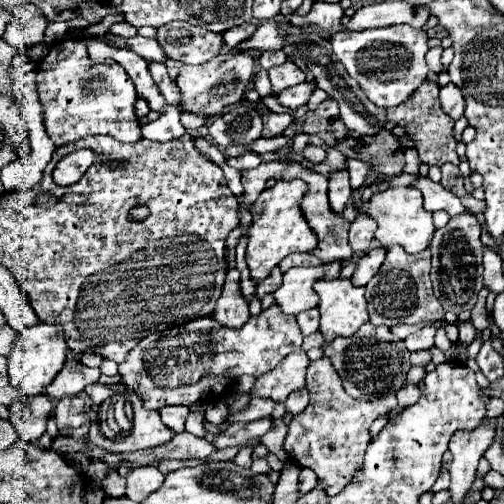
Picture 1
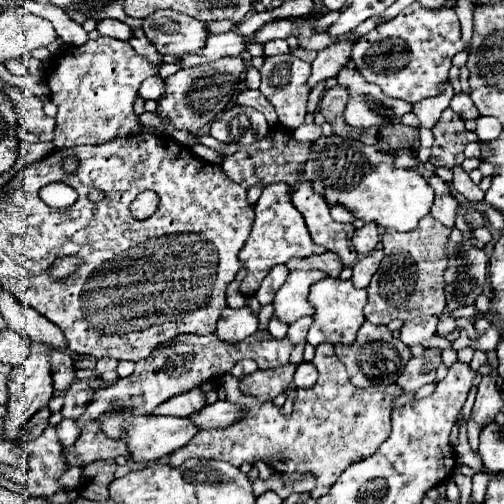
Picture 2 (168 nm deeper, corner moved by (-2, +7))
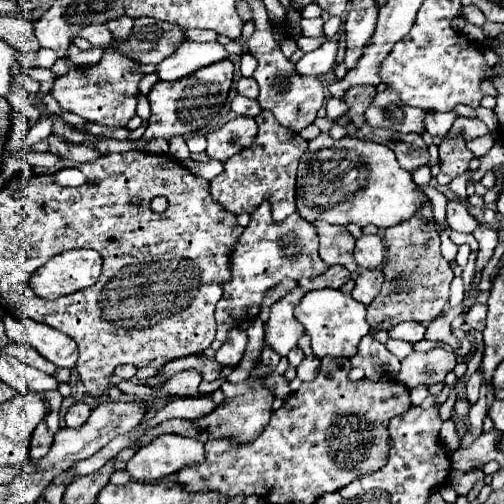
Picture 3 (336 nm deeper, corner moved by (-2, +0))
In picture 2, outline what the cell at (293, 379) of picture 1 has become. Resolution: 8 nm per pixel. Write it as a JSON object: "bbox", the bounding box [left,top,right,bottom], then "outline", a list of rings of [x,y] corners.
{"bbox":[240,364,294,402],"outline":[[[294,364],[272,370],[256,370],[240,380],[240,390],[244,390],[248,396],[256,396],[260,402],[270,402],[292,384],[294,370]]]}

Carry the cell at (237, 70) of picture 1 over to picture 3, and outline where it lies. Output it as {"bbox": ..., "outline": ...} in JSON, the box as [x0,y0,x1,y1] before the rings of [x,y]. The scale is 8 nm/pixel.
{"bbox":[142,59,234,141],"outline":[[[224,59],[220,63],[212,63],[212,67],[202,67],[200,71],[196,71],[196,75],[186,75],[184,79],[172,83],[158,81],[148,93],[152,115],[148,119],[148,127],[142,135],[142,141],[170,141],[172,137],[190,137],[192,133],[206,127],[224,107],[232,85],[232,77],[234,65],[230,63],[230,59]]]}

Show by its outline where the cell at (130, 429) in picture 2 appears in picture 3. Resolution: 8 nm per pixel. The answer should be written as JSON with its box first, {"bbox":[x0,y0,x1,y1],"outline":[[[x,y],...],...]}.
{"bbox":[126,435,204,483],"outline":[[[160,435],[148,445],[136,449],[134,457],[126,463],[130,477],[142,483],[152,483],[170,473],[180,471],[188,463],[204,459],[204,443],[184,435]]]}

